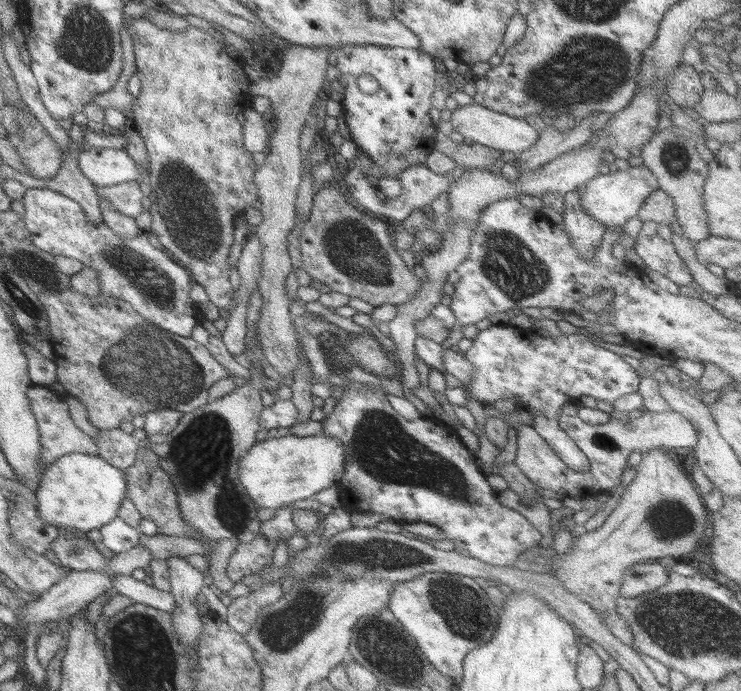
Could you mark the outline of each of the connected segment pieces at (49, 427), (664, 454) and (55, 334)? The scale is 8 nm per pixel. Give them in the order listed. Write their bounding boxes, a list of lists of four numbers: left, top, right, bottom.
[[26,385,97,466],[539,447,709,646],[37,288,228,430]]

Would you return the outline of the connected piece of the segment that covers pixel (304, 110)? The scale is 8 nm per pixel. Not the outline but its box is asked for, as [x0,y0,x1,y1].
[248,43,335,378]

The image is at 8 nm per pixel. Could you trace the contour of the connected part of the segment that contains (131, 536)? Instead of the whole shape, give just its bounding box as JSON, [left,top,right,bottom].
[98,516,141,554]

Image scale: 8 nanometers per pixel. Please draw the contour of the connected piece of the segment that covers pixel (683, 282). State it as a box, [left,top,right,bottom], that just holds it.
[632,221,692,286]

